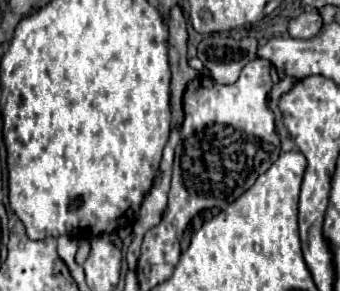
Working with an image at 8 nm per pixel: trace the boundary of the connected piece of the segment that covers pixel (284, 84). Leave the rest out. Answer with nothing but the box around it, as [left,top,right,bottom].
[268,76,296,103]

